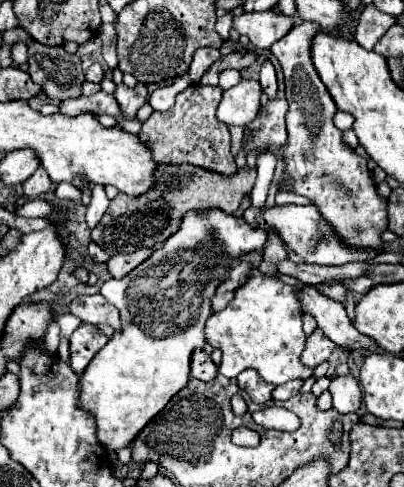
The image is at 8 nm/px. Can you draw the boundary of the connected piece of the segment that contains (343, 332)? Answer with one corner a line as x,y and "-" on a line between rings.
304,286
298,292
298,298
302,302
302,310
312,314
316,318
316,322
318,322
318,328
322,328
324,334
334,344
338,344
340,348
356,350
356,348
368,348
372,344
376,344
372,338
360,334
352,326
342,302
334,302
334,300
322,296
312,286

